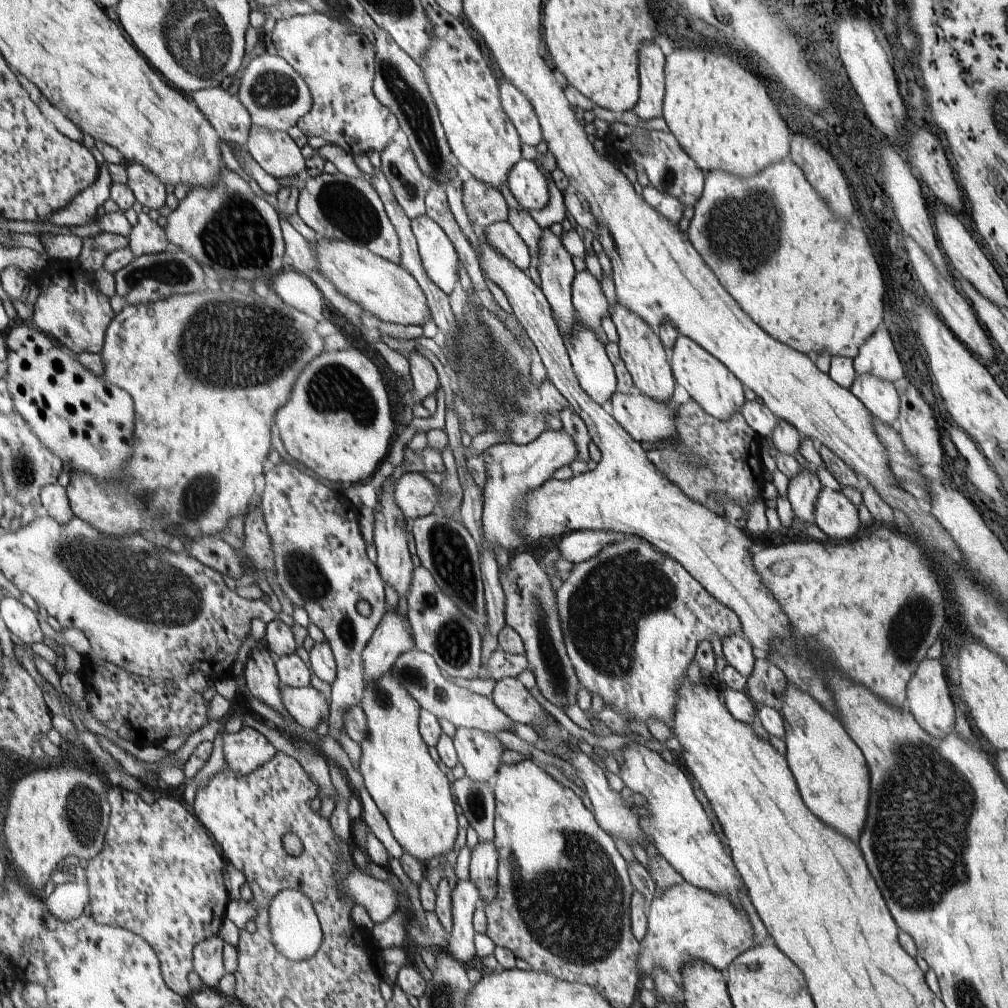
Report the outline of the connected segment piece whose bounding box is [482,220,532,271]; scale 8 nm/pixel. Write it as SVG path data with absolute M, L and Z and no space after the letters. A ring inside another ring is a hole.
M507 220L495 222L482 231L489 245L520 270L525 271L532 264L528 245Z

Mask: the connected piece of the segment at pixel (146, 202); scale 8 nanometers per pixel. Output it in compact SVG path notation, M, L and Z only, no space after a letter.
M135 163L127 168L128 186L142 206L166 212L167 193L165 184L145 166Z

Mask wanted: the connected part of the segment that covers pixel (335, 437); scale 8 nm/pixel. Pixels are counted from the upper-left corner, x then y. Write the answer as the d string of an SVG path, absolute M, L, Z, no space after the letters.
M354 348L342 350L338 354L323 352L310 361L294 384L294 398L290 398L290 402L275 414L275 424L288 454L303 462L318 476L347 486L362 482L374 474L387 459L396 438L392 404L380 371L370 357Z

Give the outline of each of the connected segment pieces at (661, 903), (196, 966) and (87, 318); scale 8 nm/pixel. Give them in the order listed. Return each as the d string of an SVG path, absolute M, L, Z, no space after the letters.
M688 881L667 888L664 894L653 898L647 914L647 933L641 944L641 951L638 955L639 971L642 977L649 974L656 968L662 967L673 976L681 974L686 965L693 965L694 961L705 962L720 972L724 972L728 965L739 954L742 954L750 947L754 947L754 929L746 913L735 909L733 902L726 895L719 895L706 889L699 889Z
M220 936L207 938L193 950L193 970L203 980L204 988L216 989L226 974L223 963L225 942Z
M51 260L37 277L40 293L30 323L74 354L100 353L109 322L115 317L110 298L93 285L92 274L78 262Z

